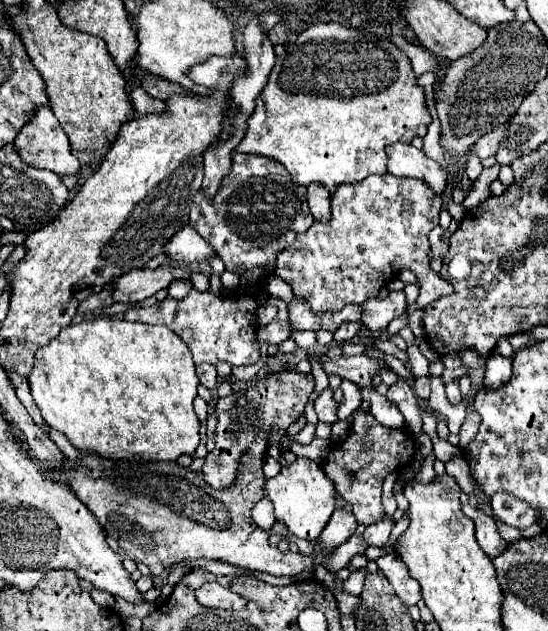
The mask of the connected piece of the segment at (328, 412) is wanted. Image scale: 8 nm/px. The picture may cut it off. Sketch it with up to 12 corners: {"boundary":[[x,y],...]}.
{"boundary":[[330,387],[316,397],[314,409],[322,423],[332,425],[338,403]]}

